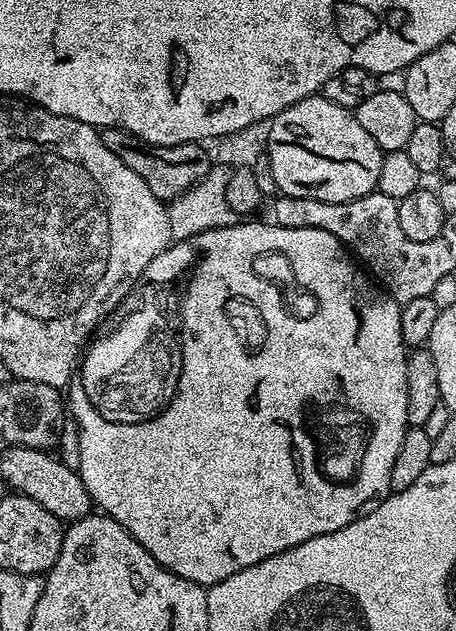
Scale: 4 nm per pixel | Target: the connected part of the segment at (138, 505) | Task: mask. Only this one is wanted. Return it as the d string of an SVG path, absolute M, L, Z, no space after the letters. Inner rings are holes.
M240 220L236 226L229 228L213 228L209 232L201 232L195 236L195 240L189 240L189 244L179 250L175 250L172 246L168 246L165 252L161 252L161 256L157 256L149 264L145 278L151 282L171 282L178 274L195 266L195 275L191 278L191 283L187 286L187 291L183 294L183 334L181 330L181 349L183 351L183 367L179 373L179 383L175 389L175 394L171 397L171 401L159 411L153 418L148 418L146 422L110 422L102 418L97 411L91 406L89 396L85 396L85 388L82 381L75 380L66 387L65 402L69 407L69 414L73 417L73 425L79 429L79 443L81 444L81 460L79 461L79 475L85 484L85 488L89 492L92 503L108 518L117 520L117 524L121 524L121 528L125 528L133 536L133 540L137 540L149 552L149 556L153 556L153 560L157 560L169 572L173 572L177 576L181 576L185 580L197 583L198 586L210 588L218 584L221 580L229 580L229 576L233 576L237 572L241 572L245 568L249 568L253 564L261 564L265 560L269 560L269 556L285 552L289 548L293 548L297 544L301 544L305 540L313 540L313 536L325 536L325 532L337 532L337 528L345 528L345 524L349 524L353 520L363 518L369 512L373 512L373 508L377 508L379 503L387 497L390 491L390 470L393 468L397 452L401 449L402 441L405 440L405 434L408 429L407 425L407 355L409 347L401 336L401 306L395 302L390 294L380 292L376 283L357 265L356 259L352 257L346 246L337 240L337 236L333 236L324 230L317 228L281 228L274 224L263 222L251 222L255 220ZM261 250L285 250L289 254L291 260L295 260L295 298L293 304L289 304L285 292L281 286L269 286L267 282L249 282L245 280L245 274L237 272L237 264L239 270L247 270L251 272L251 258L261 252ZM303 306L315 306L311 314L307 314L302 318Z

